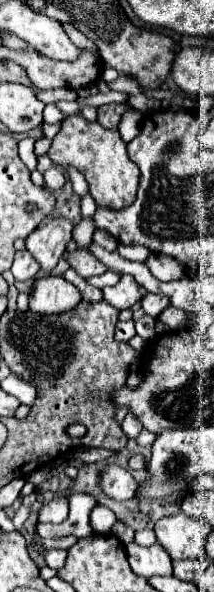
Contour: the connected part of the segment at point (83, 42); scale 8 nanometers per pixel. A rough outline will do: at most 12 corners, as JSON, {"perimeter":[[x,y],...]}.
{"perimeter":[[62,23],[68,35],[80,49],[94,49],[84,33],[70,23]]}

